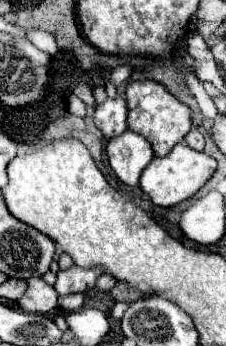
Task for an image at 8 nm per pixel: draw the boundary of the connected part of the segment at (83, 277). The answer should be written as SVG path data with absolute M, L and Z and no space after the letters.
M72 265L66 271L58 271L58 279L54 289L58 291L58 295L68 295L68 293L84 293L96 287L98 277L102 275L102 267L94 265L90 269L82 269L78 265Z

